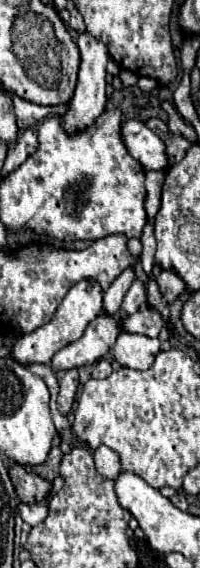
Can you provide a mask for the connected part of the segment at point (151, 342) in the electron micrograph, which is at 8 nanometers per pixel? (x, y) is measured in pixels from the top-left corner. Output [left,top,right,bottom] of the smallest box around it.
[111,331,159,371]

